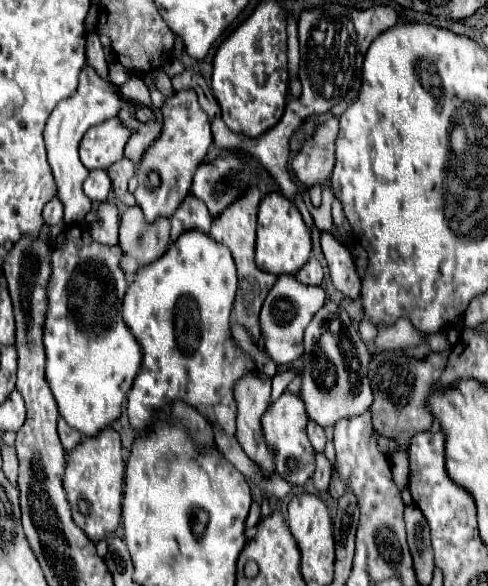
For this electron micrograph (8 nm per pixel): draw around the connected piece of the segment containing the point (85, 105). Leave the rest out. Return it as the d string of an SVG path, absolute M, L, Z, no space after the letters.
M84 65L80 75L78 75L78 89L70 95L70 99L64 99L50 115L48 123L46 123L46 151L48 151L48 163L52 167L54 173L54 181L58 185L58 197L62 199L62 203L66 205L66 223L68 219L82 219L88 209L92 207L92 201L84 195L84 181L88 177L88 169L82 165L80 157L78 157L78 143L82 139L82 135L86 133L86 129L102 123L104 119L114 117L119 111L119 100L117 93L120 92L119 86L111 86L110 83L102 81L98 77L98 73L94 71L92 65Z

